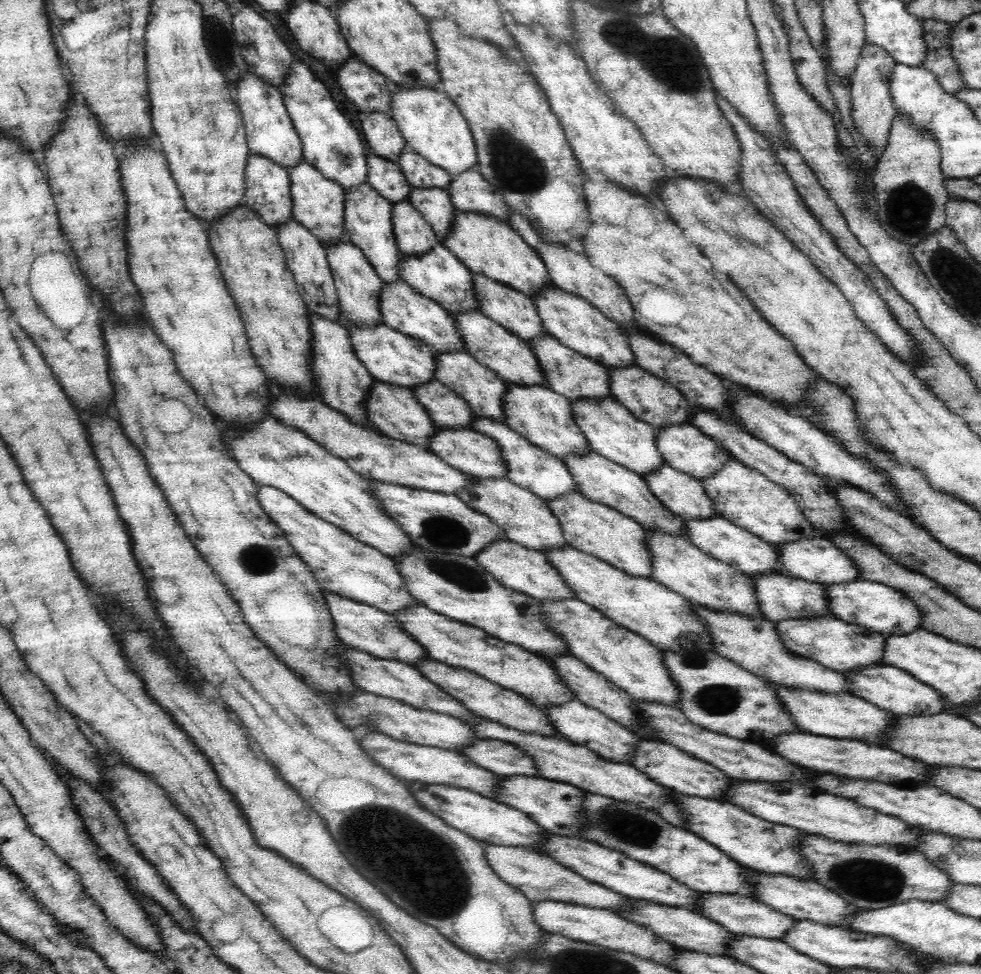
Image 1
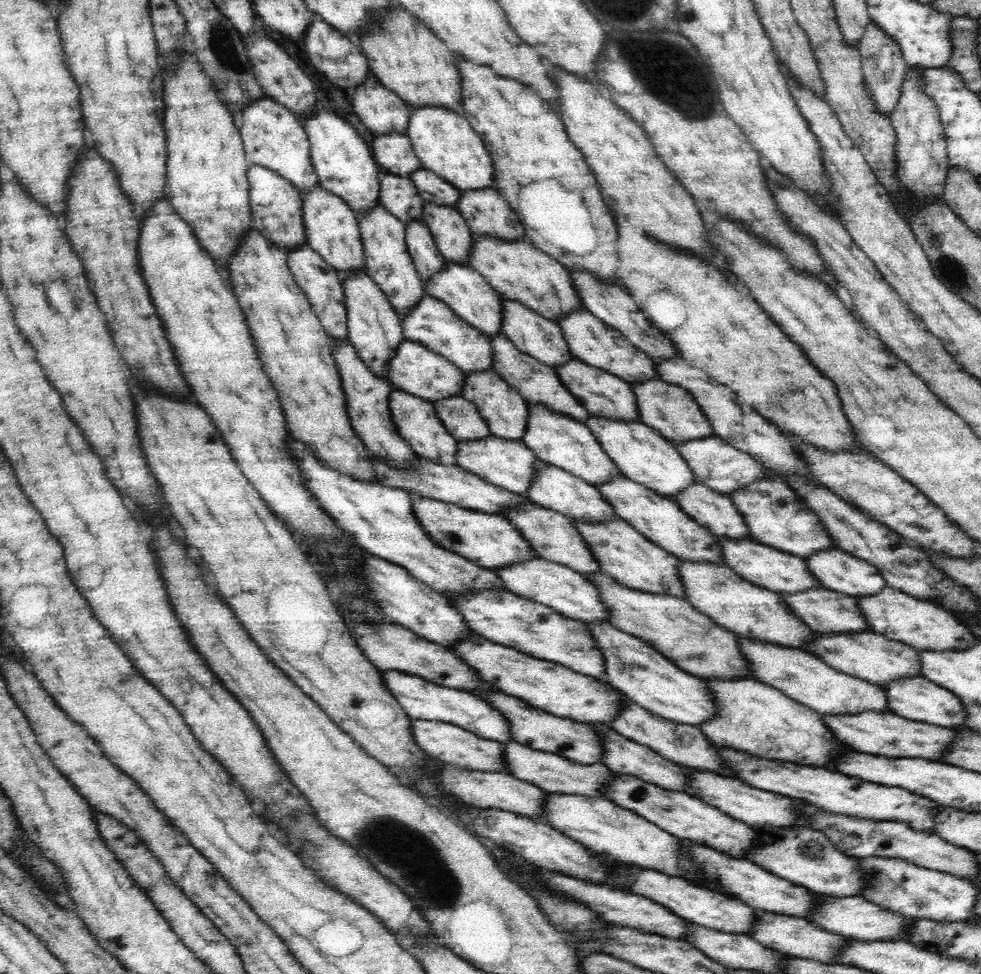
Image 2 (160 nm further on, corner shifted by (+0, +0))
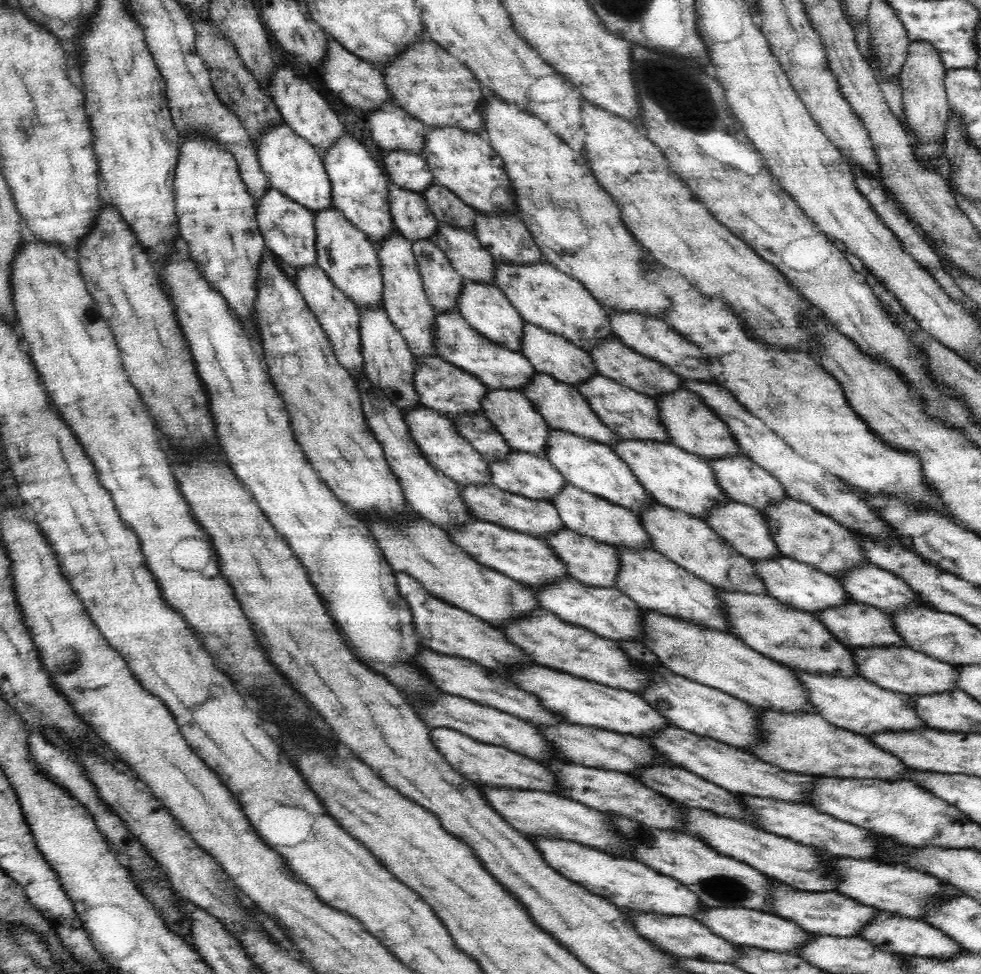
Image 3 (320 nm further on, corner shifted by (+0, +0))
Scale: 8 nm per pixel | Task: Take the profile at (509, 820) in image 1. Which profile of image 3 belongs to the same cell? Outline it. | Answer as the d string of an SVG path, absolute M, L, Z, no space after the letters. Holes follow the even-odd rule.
M540 838L532 842L537 846L548 866L563 874L564 878L582 885L591 894L607 899L620 910L695 919L704 908L704 904L696 894L688 890L683 882L658 874L653 868L638 860L616 858L588 846L582 846L578 842L566 842L554 838Z

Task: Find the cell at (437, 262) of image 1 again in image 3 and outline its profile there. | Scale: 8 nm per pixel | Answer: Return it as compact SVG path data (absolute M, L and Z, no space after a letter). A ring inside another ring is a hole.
M484 283L464 284L462 296L458 300L458 309L468 325L488 341L511 352L524 354L522 348L524 348L523 336L526 322L497 286L485 286Z

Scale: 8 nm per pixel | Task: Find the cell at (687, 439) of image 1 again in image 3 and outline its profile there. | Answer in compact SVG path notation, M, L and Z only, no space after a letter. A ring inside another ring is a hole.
M740 455L737 457L722 457L709 461L709 465L714 471L719 487L731 498L732 501L739 502L758 509L761 514L772 505L781 503L789 497L780 484L780 481L772 476L767 470L758 466L750 457Z

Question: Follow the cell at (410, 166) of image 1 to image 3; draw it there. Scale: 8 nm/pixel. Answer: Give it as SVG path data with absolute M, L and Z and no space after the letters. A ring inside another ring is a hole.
M434 184L423 195L438 222L474 232L477 211L460 201L452 191Z

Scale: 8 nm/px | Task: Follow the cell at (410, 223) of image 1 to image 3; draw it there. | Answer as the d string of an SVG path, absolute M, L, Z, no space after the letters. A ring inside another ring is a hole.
M428 240L413 243L413 251L427 300L435 312L460 316L458 300L462 296L464 283L444 251Z

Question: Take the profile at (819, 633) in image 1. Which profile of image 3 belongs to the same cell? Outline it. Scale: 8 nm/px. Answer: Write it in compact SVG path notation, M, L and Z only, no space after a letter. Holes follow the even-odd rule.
M856 647L852 651L857 670L861 676L884 690L907 694L909 697L921 697L950 693L960 689L957 685L958 671L956 666L930 658L910 647L872 647L869 649Z

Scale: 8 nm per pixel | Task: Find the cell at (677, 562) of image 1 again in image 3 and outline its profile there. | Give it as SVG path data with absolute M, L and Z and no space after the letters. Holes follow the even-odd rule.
M719 591L723 608L729 616L732 635L752 650L774 662L820 677L862 677L853 651L844 646L816 616L793 609L770 595L752 595Z

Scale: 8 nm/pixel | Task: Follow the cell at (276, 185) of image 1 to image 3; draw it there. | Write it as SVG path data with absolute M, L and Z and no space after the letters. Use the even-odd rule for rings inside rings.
M271 188L256 205L255 215L265 245L281 262L296 269L318 265L315 215L312 211Z

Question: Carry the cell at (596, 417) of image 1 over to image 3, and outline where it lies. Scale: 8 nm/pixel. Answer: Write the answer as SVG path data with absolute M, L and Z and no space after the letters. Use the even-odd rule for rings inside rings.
M622 439L613 451L630 467L655 502L707 522L711 508L732 501L719 487L709 461L672 443Z

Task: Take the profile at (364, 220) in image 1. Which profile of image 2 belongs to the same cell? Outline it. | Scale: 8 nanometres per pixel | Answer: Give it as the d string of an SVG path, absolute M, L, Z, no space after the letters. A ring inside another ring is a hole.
M380 204L376 205L371 213L358 216L358 219L366 273L380 288L401 322L404 322L404 318L410 316L416 310L416 306L420 306L420 301L425 296L425 284L421 282L408 252L404 223L388 213Z

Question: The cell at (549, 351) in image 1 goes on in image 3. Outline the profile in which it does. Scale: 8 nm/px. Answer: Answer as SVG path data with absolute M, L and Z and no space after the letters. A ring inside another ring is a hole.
M596 375L591 381L578 385L577 389L580 394L584 395L584 398L587 398L589 405L598 415L600 421L620 435L622 439L670 443L668 433L664 429L664 423L660 419L657 401L654 398L640 394L602 375Z

